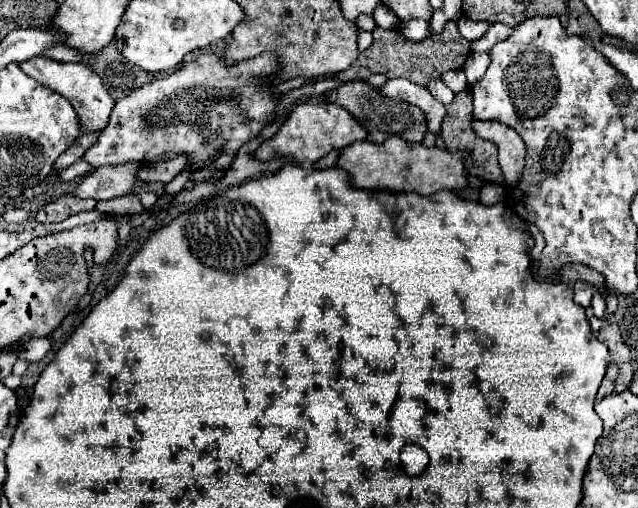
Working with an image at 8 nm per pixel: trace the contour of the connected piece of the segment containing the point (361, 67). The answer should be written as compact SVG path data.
M447 21L445 29L439 35L427 37L427 39L417 41L417 43L407 41L395 29L383 31L383 29L377 27L373 31L373 45L365 53L359 53L355 63L349 69L345 69L343 73L337 73L335 79L341 79L341 81L363 81L369 75L381 73L387 79L405 77L405 79L409 79L409 81L413 81L413 83L417 83L421 87L427 87L427 83L431 79L437 79L437 77L441 77L447 71L459 71L465 65L465 59L467 59L469 53L471 53L469 51L469 41L461 37L461 33L457 29L457 21Z

